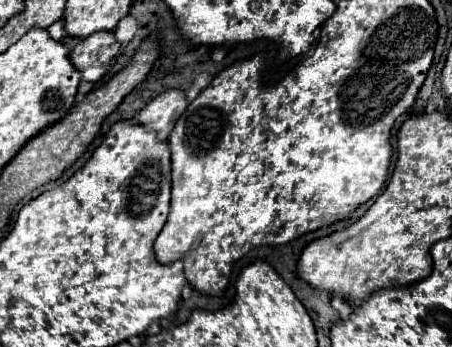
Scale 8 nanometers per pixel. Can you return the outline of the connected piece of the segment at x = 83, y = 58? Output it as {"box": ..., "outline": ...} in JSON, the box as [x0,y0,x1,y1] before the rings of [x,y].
{"box":[70,31,120,81],"outline":[[[98,31],[86,37],[70,51],[70,59],[76,69],[82,73],[84,81],[100,81],[108,73],[108,65],[112,57],[120,51],[120,43],[116,41],[112,31]]]}

